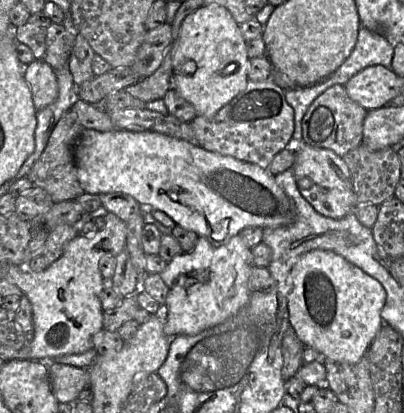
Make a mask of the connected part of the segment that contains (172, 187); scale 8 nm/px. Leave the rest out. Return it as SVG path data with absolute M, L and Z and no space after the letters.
M84 129L79 136L73 150L75 163L77 167L77 177L84 193L102 194L102 193L123 193L133 197L140 205L149 205L151 209L160 210L170 216L176 225L195 232L199 237L207 238L215 247L226 245L232 237L240 234L247 227L276 228L290 225L295 221L295 206L290 197L276 183L275 176L270 174L267 169L260 166L240 161L231 156L221 155L216 152L208 151L199 145L179 140L171 136L152 131L96 131Z

